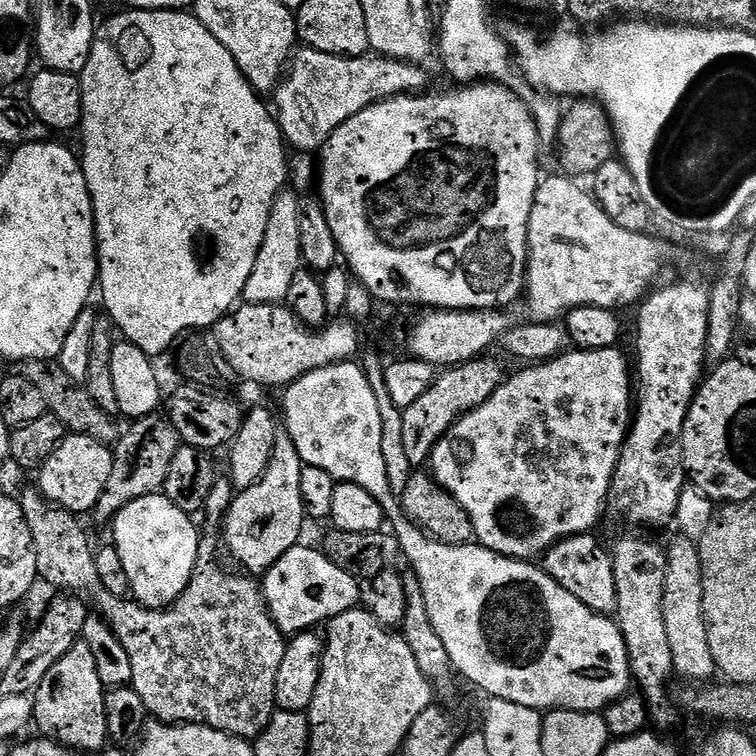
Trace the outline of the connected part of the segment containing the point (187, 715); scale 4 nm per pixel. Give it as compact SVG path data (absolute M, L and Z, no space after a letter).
M31 490L19 497L24 521L30 530L32 548L36 551L36 575L52 588L64 594L83 594L93 605L97 604L112 633L122 642L130 658L132 683L130 685L142 698L145 713L173 724L205 724L214 730L229 732L231 736L256 738L267 726L272 713L277 711L275 683L278 666L282 663L285 633L274 622L264 599L261 585L251 575L239 571L227 572L216 561L218 536L205 531L200 537L196 569L192 572L186 590L167 608L145 608L139 602L124 604L121 597L110 594L101 584L96 569L93 545L88 545L75 515L64 508L48 503L39 491Z

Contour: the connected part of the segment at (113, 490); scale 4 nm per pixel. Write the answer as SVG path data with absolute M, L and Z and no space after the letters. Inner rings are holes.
M160 414L143 416L141 420L131 421L129 428L119 433L112 454L112 469L106 478L102 498L98 498L96 507L90 516L98 523L107 525L126 505L143 496L159 493L164 487L166 470L176 451L182 447L180 435L174 430L171 420ZM161 416L161 417L160 417Z

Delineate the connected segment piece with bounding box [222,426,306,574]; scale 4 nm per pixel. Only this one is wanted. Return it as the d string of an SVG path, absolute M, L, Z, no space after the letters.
M284 426L277 427L274 449L271 450L266 470L259 481L241 489L231 502L222 521L222 544L241 569L252 574L262 574L276 564L278 558L299 545L306 513L302 506L299 479L302 460Z

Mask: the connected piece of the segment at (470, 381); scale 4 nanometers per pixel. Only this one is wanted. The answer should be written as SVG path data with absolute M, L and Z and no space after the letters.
M492 354L478 356L464 364L445 367L425 393L403 409L401 442L407 463L412 466L423 465L420 463L423 460L425 463L431 457L432 447L448 433L450 426L457 424L470 410L482 406L482 402L486 402L486 398L490 398L490 394L494 394L494 390L498 390L498 386L502 386L505 379L503 362L495 360Z

